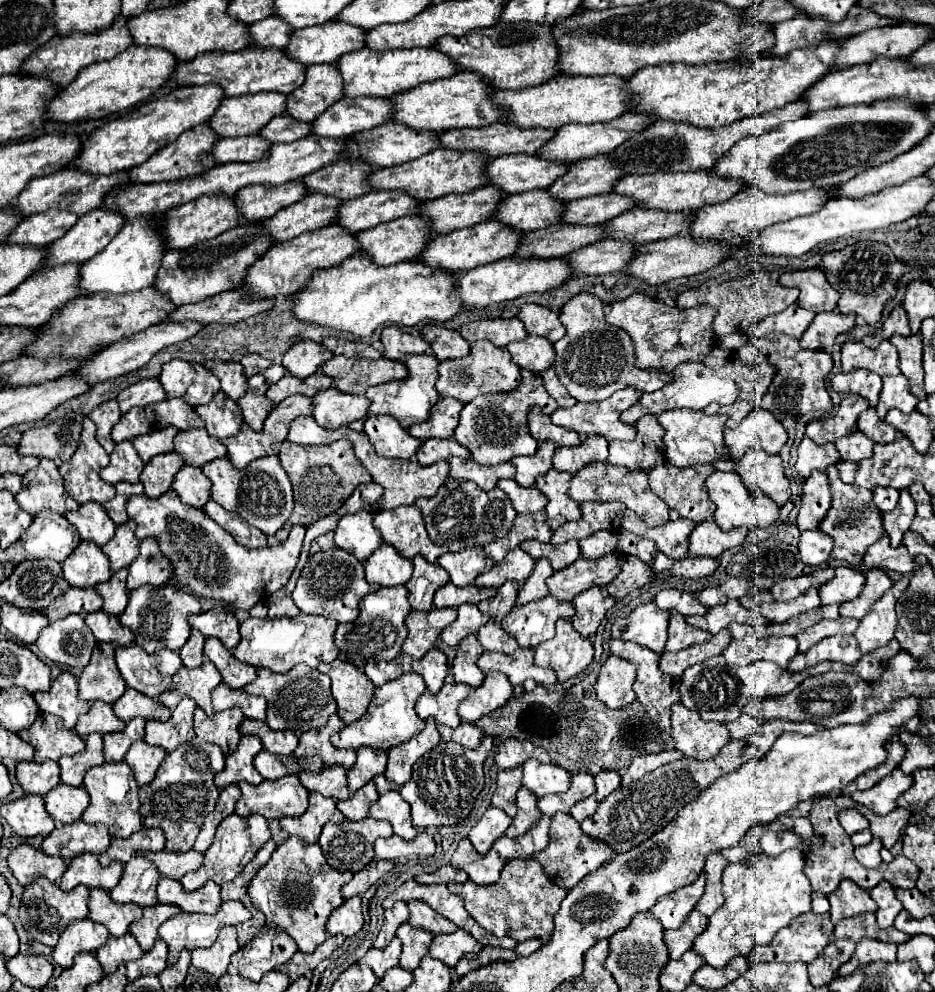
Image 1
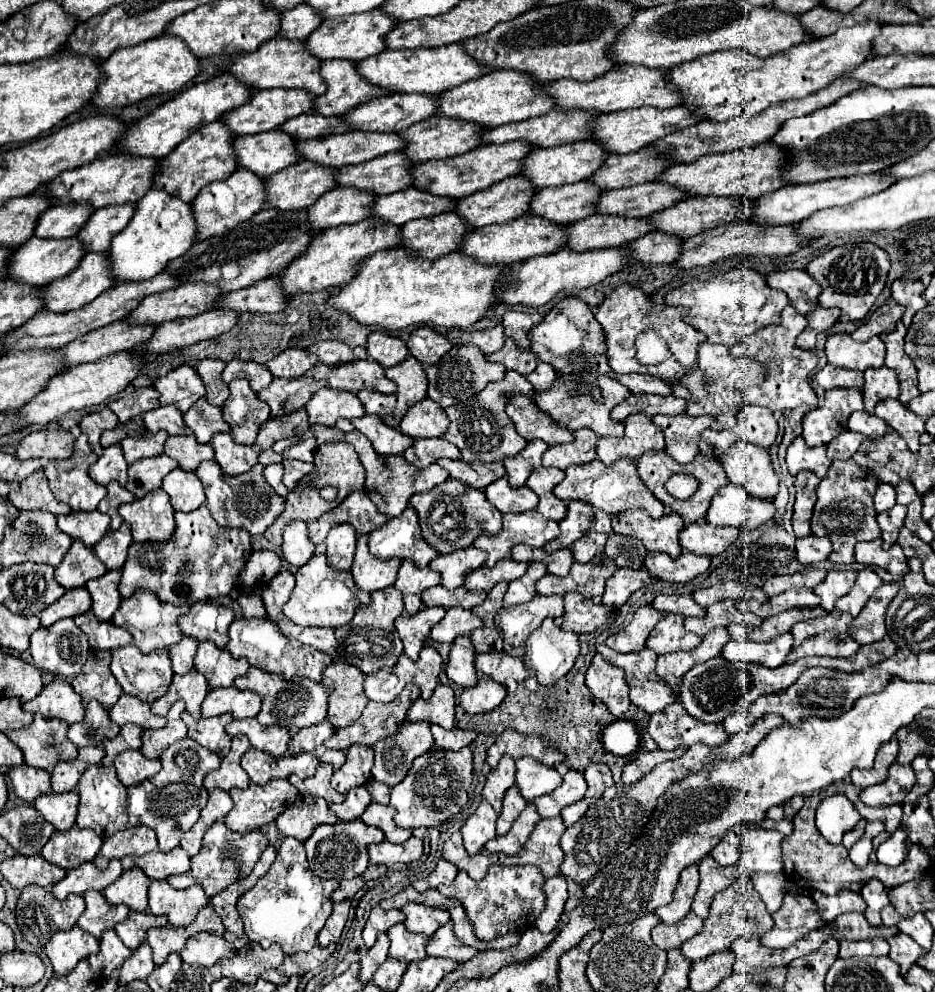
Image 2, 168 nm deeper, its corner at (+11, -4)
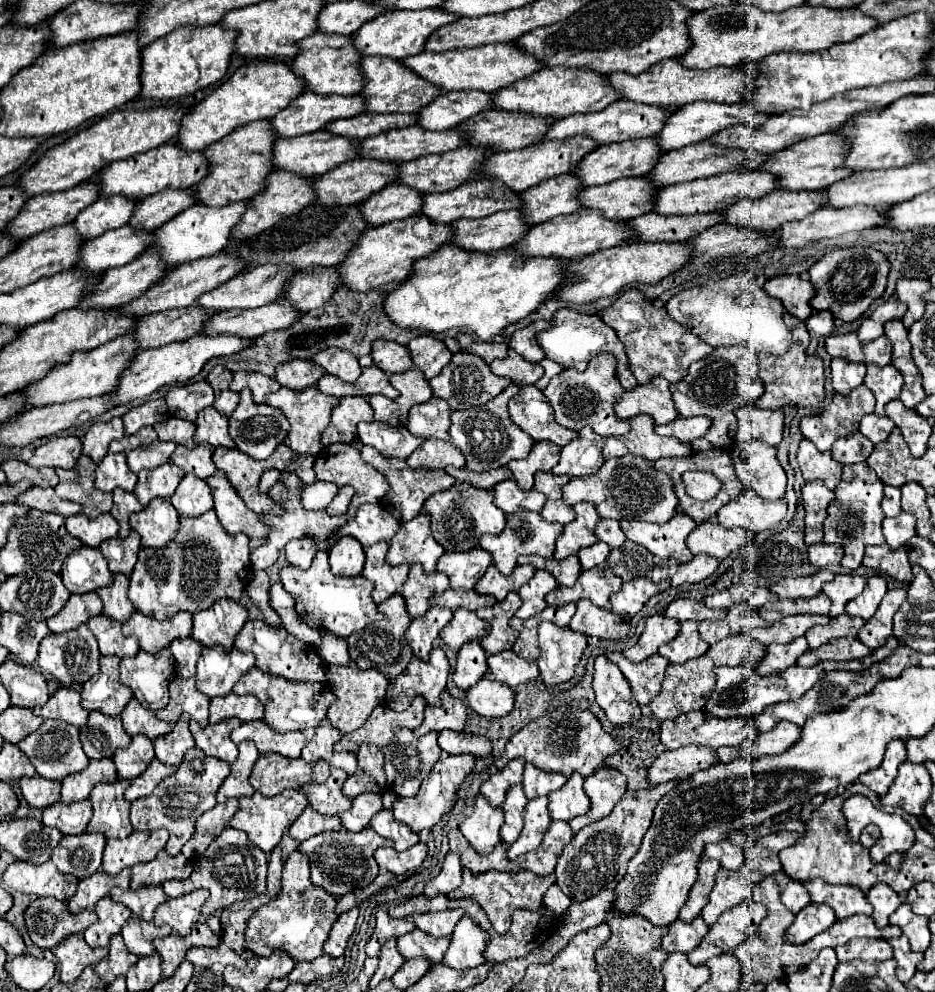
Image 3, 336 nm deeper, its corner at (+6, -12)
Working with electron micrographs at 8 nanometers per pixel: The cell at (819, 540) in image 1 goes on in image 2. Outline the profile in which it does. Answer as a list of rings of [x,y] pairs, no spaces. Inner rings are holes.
[[[809,535],[809,537],[803,537],[803,539],[797,539],[795,543],[797,547],[797,561],[801,565],[815,565],[815,563],[821,563],[829,557],[831,553],[831,541],[827,537],[815,537],[815,535]]]

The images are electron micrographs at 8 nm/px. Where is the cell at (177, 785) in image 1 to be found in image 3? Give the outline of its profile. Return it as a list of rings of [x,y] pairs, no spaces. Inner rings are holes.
[[[198,747],[190,749],[182,763],[178,765],[176,773],[166,777],[148,797],[140,797],[132,801],[130,821],[136,831],[156,831],[168,829],[170,839],[166,843],[166,853],[176,855],[182,845],[192,837],[196,819],[216,805],[216,791],[220,783],[230,775],[230,765],[226,761],[218,761],[216,757],[206,757]]]

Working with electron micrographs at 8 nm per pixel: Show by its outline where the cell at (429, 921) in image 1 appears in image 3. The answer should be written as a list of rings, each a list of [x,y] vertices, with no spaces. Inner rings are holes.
[[[462,909],[454,911],[440,911],[440,913],[426,913],[426,915],[412,915],[410,921],[424,933],[432,933],[434,937],[450,937],[454,925],[464,915]]]

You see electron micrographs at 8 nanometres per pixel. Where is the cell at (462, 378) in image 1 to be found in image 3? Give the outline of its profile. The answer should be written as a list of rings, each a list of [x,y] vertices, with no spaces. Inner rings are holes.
[[[466,351],[456,353],[452,357],[452,361],[440,371],[440,375],[430,379],[430,387],[434,391],[434,397],[440,397],[440,399],[448,401],[452,411],[462,411],[462,409],[468,409],[468,407],[474,407],[474,405],[488,403],[510,383],[512,383],[510,379],[494,375],[488,367],[488,363],[482,357],[478,357],[474,353],[466,353]]]

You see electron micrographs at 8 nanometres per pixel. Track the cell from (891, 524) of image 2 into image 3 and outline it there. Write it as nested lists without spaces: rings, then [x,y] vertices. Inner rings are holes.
[[[900,513],[898,517],[886,517],[882,529],[888,547],[890,549],[902,547],[912,535],[916,535],[914,527],[916,527],[916,517],[910,513]]]

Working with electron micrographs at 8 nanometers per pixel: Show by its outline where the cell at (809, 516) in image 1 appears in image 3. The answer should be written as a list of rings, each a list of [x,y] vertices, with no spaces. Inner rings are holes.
[[[812,481],[802,487],[802,499],[806,509],[804,543],[822,543],[822,521],[826,519],[826,507],[834,499],[834,491],[830,491],[822,481]]]

